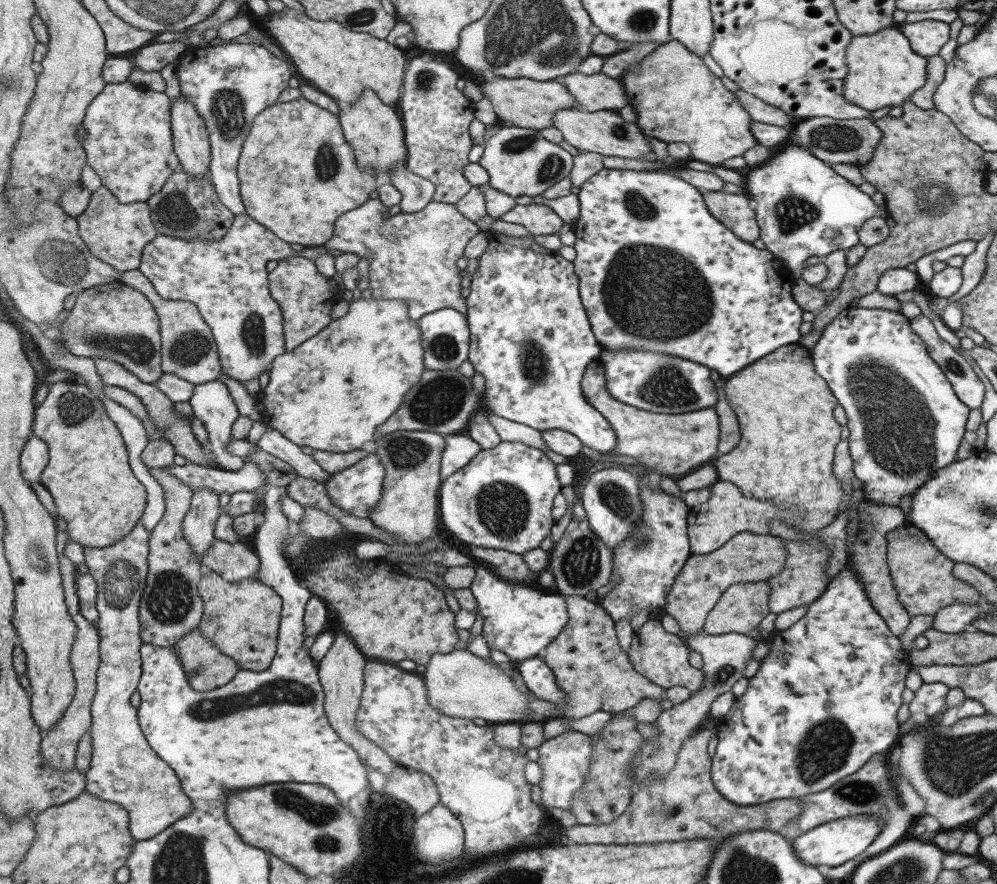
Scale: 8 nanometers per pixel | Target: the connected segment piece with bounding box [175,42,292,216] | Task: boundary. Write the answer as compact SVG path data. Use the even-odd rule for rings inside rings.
M223 43L185 54L176 62L180 95L187 97L203 119L208 132L210 161L208 179L214 186L219 202L234 216L241 216L244 206L240 199L236 164L252 120L262 110L275 104L279 92L288 87L291 72L287 63L257 43Z

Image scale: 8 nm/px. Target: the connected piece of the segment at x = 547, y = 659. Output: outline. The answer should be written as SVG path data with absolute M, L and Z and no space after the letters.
M564 595L568 621L565 628L553 639L541 653L542 661L551 669L555 682L562 694L565 694L564 716L567 719L578 719L599 710L619 713L637 705L639 701L651 699L660 701L664 690L633 670L626 652L618 643L614 623L598 602L588 601L582 596Z

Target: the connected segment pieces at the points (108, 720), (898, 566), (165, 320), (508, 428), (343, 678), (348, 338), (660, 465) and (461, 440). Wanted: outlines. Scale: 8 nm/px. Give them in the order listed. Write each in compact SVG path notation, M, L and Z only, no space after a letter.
M139 520L132 530L119 536L120 539L103 548L83 547L85 566L89 576L96 582L97 622L94 624L98 632L99 662L96 670L96 689L90 705L90 736L91 752L88 769L84 772L84 792L88 792L101 800L120 804L127 811L128 831L135 841L144 841L162 830L165 830L176 820L191 812L189 798L181 792L179 780L173 770L163 762L156 752L148 745L140 729L136 708L131 706L129 699L137 688L140 674L140 622L138 617L138 601L148 574L148 538Z
M903 524L885 533L886 564L898 600L909 616L917 614L934 615L937 610L956 602L978 602L980 594L966 582L953 578L954 563L939 553L933 543L911 524Z
M138 269L121 272L119 281L141 293L152 304L158 316L160 367L163 373L177 375L194 385L215 380L219 376L221 367L214 338L193 303L161 298Z
M489 414L489 422L500 441L519 442L527 447L537 448L541 451L547 448L543 443L543 439L541 439L541 432L530 428L530 426L510 422L493 414Z
M341 629L334 635L334 639L326 654L317 662L318 681L324 692L323 708L325 708L325 718L334 733L339 737L339 740L345 741L345 744L352 747L357 755L357 760L361 764L387 776L393 770L395 763L382 748L377 747L374 742L365 738L357 730L354 723L356 710L359 706L359 696L363 688L362 668L368 659L355 648L351 638L347 634L343 634Z
M355 294L348 303L345 315L333 319L317 334L271 361L268 383L257 396L267 416L266 424L299 447L347 453L361 449L365 442L375 441L377 426L383 425L396 411L404 394L426 369L419 327L408 317L403 300L363 299Z
M598 357L593 358L585 367L580 387L585 400L595 409L615 433L614 456L627 456L647 467L660 476L678 478L690 470L710 464L717 446L718 416L714 407L701 409L701 412L681 414L659 414L639 410L633 406L617 402L605 388L604 368Z
M453 433L443 435L445 447L441 453L439 476L445 480L450 474L457 472L467 465L477 453L479 446L471 441L464 433Z

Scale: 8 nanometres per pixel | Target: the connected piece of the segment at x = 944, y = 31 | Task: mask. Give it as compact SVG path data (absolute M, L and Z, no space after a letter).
M921 20L913 24L902 23L898 28L912 51L923 57L937 55L939 48L949 40L949 24L945 22Z

